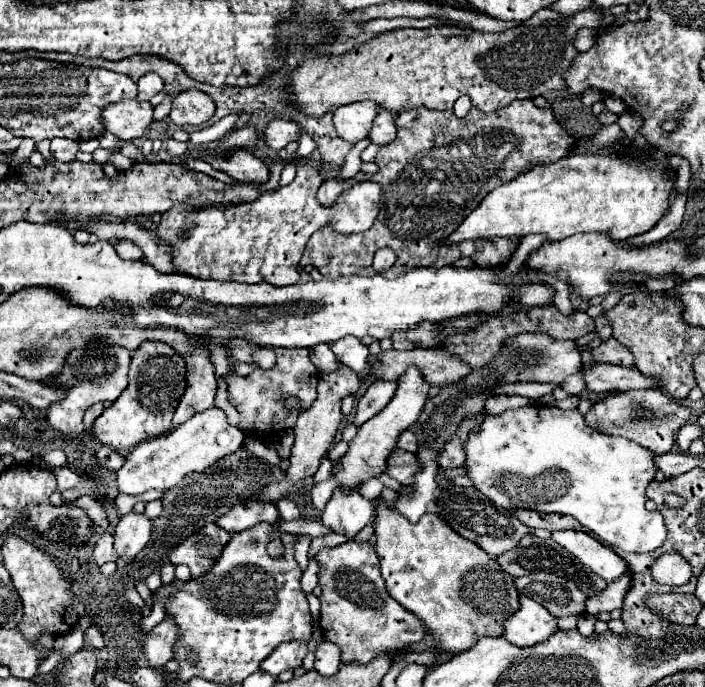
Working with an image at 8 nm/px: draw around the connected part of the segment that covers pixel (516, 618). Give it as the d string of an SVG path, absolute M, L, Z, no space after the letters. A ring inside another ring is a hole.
M520 595L520 609L502 625L504 637L518 647L542 643L558 629L556 619L548 613L548 609L524 595Z

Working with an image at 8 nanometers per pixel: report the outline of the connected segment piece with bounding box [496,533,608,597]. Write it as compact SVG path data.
M532 533L526 535L520 541L518 547L514 547L512 551L500 555L496 561L512 577L522 577L522 575L528 575L528 573L538 573L538 571L554 573L558 577L568 577L568 581L574 581L586 597L596 597L598 593L602 593L608 587L608 583L602 577L596 577L596 573L592 573L590 569L582 567L580 561L576 561L576 557L572 557L570 553L566 553L566 549L560 549L560 545L556 545L556 541L552 541L552 539L540 539L540 537L532 535Z

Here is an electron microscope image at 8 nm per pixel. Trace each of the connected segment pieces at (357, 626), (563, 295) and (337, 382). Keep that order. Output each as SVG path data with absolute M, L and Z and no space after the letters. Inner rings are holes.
M346 541L316 555L320 565L320 625L324 639L340 647L342 663L368 663L380 653L408 647L426 637L422 621L394 601L380 575L380 561L370 541Z
M530 271L530 275L532 277L540 277L540 279L552 283L556 288L556 295L554 295L553 299L554 305L567 317L573 313L574 307L570 301L568 285L562 281L558 281L554 275L546 275L546 273L540 273L540 271Z
M342 365L338 371L332 371L332 373L322 373L320 375L320 381L318 381L318 397L316 401L298 415L298 421L294 425L294 435L296 435L296 441L294 441L294 447L292 447L292 455L290 455L290 469L286 471L286 479L280 481L278 485L270 485L266 487L266 491L262 493L262 499L264 501L278 501L280 497L284 497L294 483L302 481L304 477L312 477L318 467L320 467L320 461L324 457L324 453L328 453L332 441L334 441L334 435L340 427L340 421L342 421L342 411L340 411L340 403L346 395L354 395L356 391L360 389L360 377L356 371L348 369L346 365Z

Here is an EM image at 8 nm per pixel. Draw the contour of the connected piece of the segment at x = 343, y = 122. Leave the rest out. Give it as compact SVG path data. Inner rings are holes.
M360 101L350 105L340 105L334 109L334 127L336 133L348 141L358 143L360 139L368 137L372 121L378 113L378 107L372 101Z

